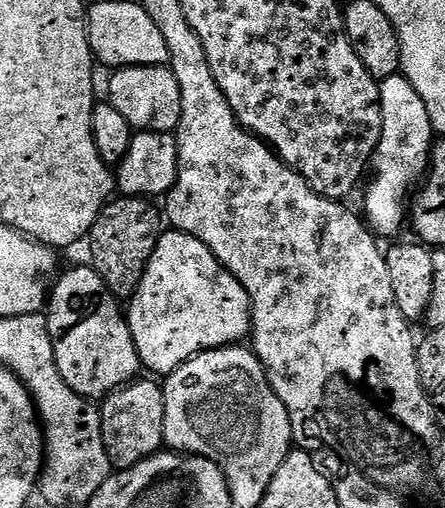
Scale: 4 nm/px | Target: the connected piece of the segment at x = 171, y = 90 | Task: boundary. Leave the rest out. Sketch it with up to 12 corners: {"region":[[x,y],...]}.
{"region":[[167,66],[110,73],[132,129],[174,133],[181,86]]}

